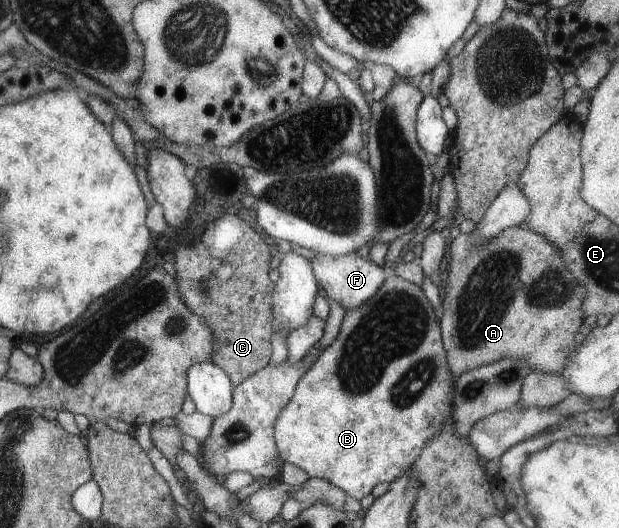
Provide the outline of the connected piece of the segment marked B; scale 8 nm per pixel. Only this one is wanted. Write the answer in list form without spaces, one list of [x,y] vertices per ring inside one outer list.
[[[394,272],[389,274],[381,288],[378,288],[372,296],[372,299],[365,301],[356,309],[347,309],[337,338],[325,348],[301,378],[295,394],[286,404],[284,410],[281,411],[280,418],[276,420],[276,444],[279,446],[283,461],[295,464],[311,477],[327,480],[327,482],[341,488],[348,496],[357,498],[357,500],[371,494],[371,491],[379,482],[392,483],[395,479],[401,478],[404,472],[409,470],[419,458],[424,446],[440,432],[448,417],[453,414],[454,376],[448,365],[447,349],[443,348],[444,340],[441,340],[442,332],[439,323],[435,318],[435,314],[433,314],[433,306],[429,304],[423,290],[412,281],[397,277]]]

